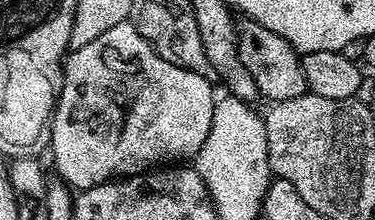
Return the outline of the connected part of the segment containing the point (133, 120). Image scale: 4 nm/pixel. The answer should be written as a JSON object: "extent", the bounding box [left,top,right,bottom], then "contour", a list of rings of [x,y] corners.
{"extent":[48,20,216,191],"contour":[[[129,20],[116,23],[116,27],[104,31],[92,43],[84,43],[84,47],[73,50],[65,58],[62,92],[58,94],[58,105],[50,122],[48,146],[48,153],[54,156],[58,168],[57,176],[71,190],[81,191],[167,163],[189,162],[198,156],[208,137],[208,127],[212,127],[216,92],[210,84],[207,78],[168,63],[140,35],[137,24]]]}

